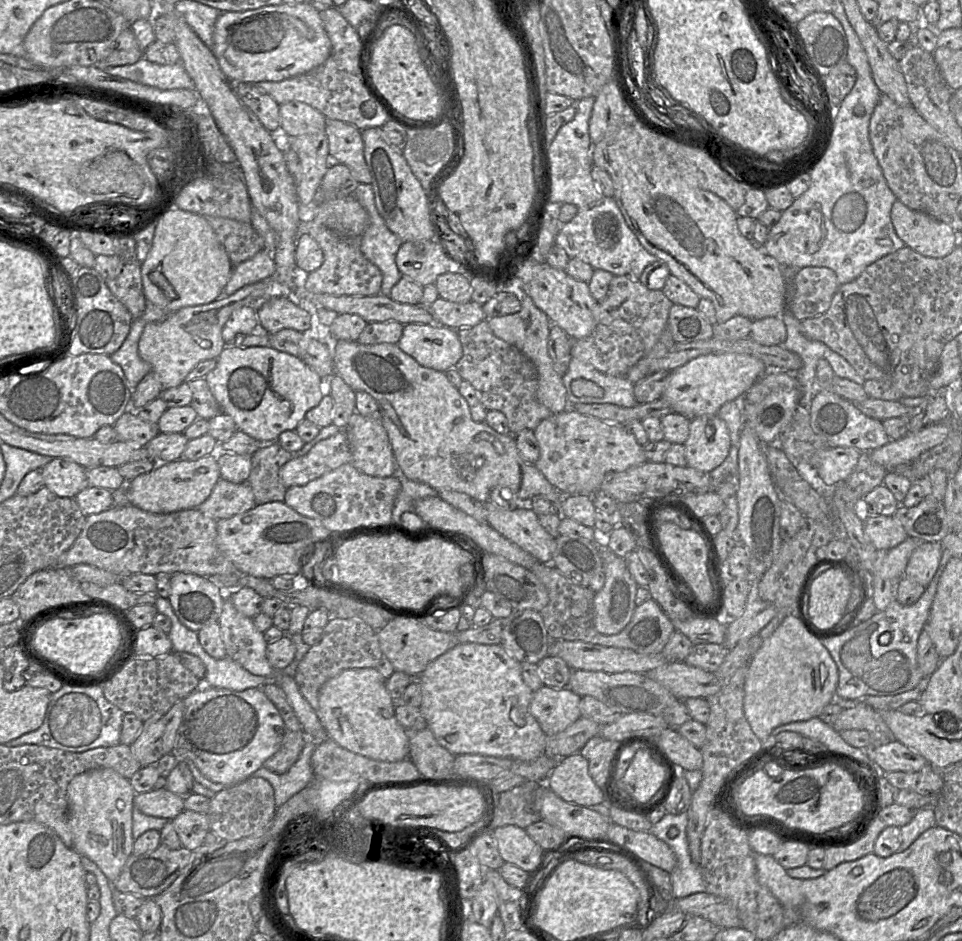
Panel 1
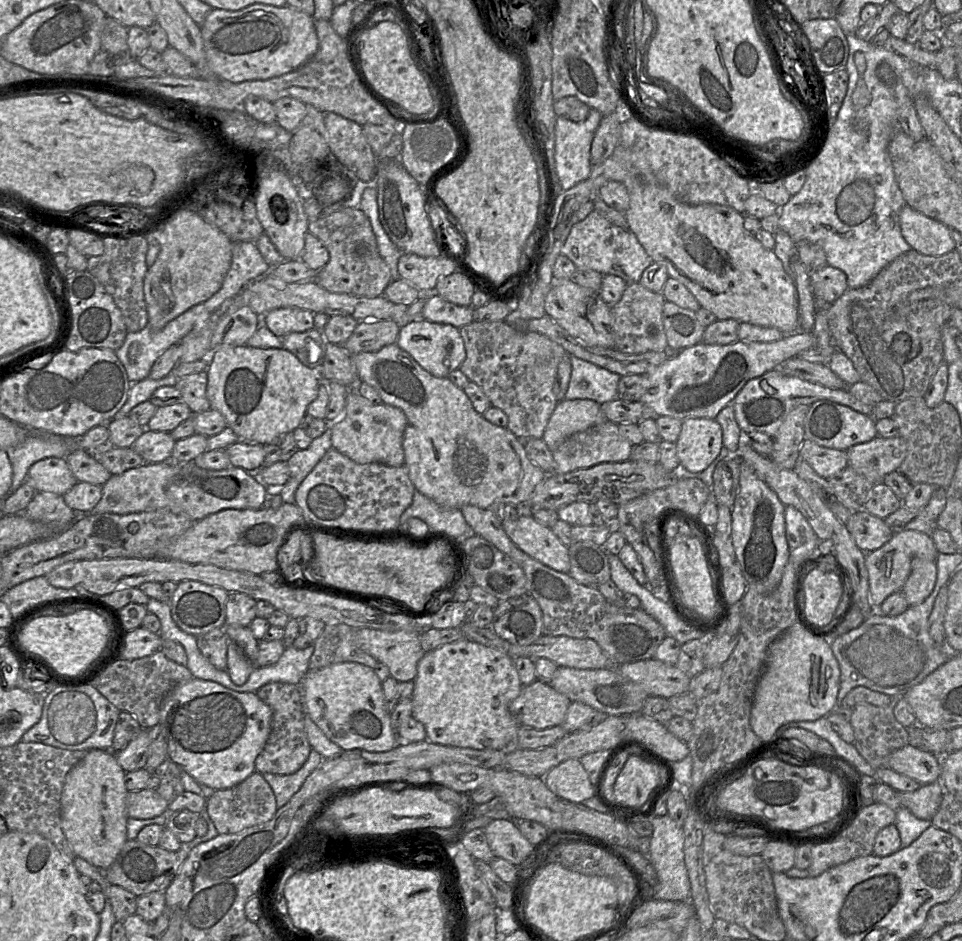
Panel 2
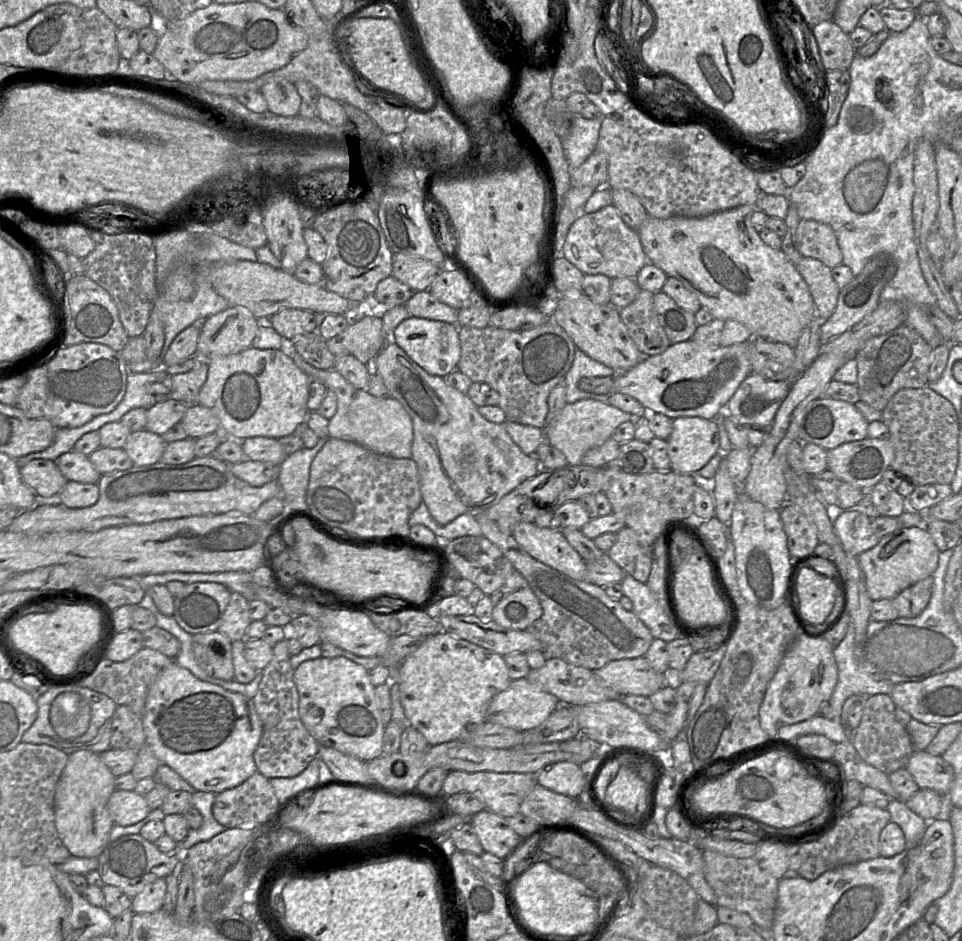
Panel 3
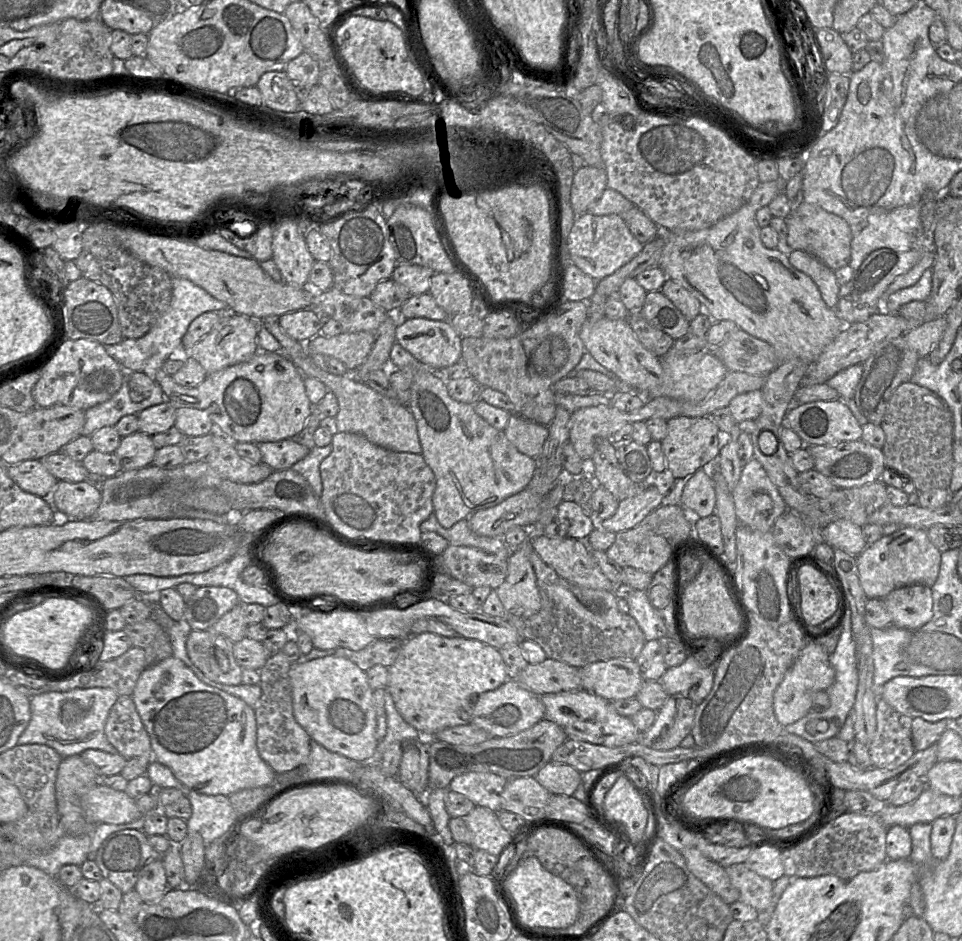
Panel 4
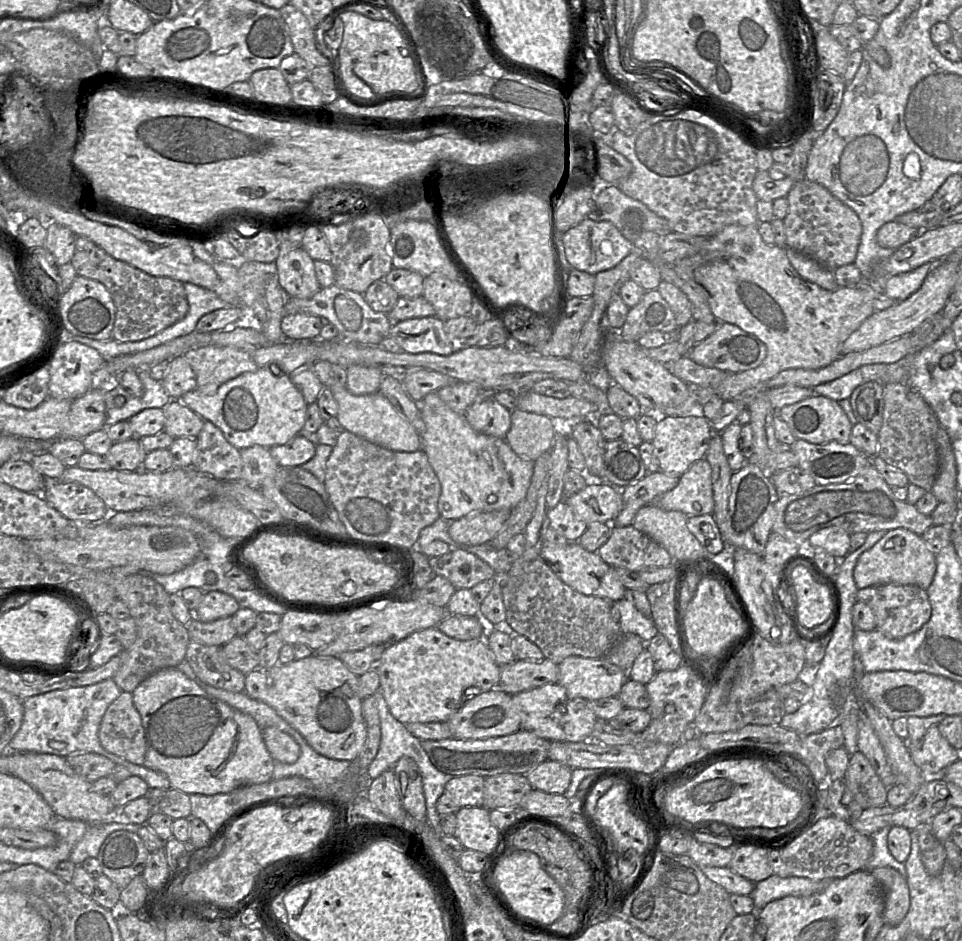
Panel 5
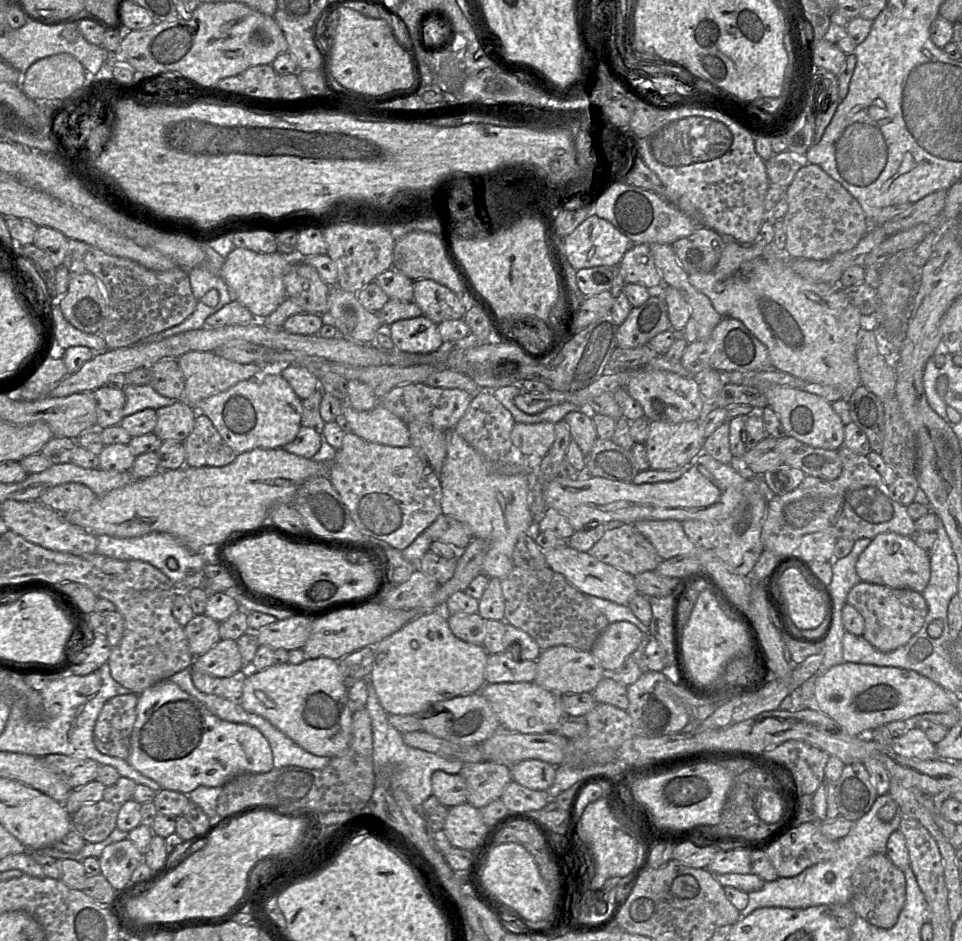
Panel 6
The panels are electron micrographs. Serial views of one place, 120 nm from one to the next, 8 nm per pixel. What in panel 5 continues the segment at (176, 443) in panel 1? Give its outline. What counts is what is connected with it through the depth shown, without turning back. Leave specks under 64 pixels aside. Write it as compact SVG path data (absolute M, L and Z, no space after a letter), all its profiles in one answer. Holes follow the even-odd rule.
M134 436L126 441L113 443L105 457L112 469L134 472L142 469L147 453L140 438Z

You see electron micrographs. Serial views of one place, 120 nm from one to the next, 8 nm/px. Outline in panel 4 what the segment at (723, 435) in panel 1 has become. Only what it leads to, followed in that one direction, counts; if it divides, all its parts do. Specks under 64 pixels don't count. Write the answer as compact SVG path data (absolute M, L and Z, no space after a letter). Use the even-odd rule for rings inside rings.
M679 416L667 420L667 434L661 441L667 469L675 479L691 476L714 460L721 449L721 431L710 416Z

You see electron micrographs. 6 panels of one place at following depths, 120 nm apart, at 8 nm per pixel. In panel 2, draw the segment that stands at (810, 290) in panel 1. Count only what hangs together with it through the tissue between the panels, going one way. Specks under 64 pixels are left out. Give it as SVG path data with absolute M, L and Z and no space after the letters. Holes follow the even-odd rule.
M829 265L811 272L810 280L816 300L816 310L818 303L830 305L848 289L846 274Z

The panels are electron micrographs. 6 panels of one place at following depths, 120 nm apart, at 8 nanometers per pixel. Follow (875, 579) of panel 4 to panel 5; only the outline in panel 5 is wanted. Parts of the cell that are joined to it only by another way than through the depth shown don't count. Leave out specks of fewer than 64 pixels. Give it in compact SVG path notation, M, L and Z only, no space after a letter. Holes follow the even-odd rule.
M905 528L889 530L871 549L858 558L853 572L854 581L858 589L897 584L913 585L927 590L936 572L935 557L920 535Z

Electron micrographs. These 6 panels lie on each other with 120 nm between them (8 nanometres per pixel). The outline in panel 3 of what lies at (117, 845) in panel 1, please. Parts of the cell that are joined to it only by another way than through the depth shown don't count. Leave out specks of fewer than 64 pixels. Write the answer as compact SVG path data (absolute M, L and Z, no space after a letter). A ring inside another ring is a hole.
M77 750L69 755L56 786L54 814L58 835L70 855L79 858L98 858L110 842L110 831L114 823L108 812L107 803L116 790L115 778L98 753Z

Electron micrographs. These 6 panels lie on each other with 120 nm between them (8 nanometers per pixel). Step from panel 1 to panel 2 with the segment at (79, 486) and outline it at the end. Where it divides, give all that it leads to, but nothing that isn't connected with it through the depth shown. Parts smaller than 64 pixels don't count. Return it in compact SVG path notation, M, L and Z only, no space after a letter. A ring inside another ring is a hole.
M49 457L34 463L27 475L27 482L37 492L64 495L78 482L66 458Z

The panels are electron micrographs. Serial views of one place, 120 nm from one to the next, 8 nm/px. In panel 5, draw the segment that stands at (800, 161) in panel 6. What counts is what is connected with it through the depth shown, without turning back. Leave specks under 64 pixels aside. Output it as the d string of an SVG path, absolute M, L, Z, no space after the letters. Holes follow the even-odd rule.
M774 162L768 170L758 170L753 181L753 191L758 200L774 201L786 197L793 185L789 169L784 164Z

